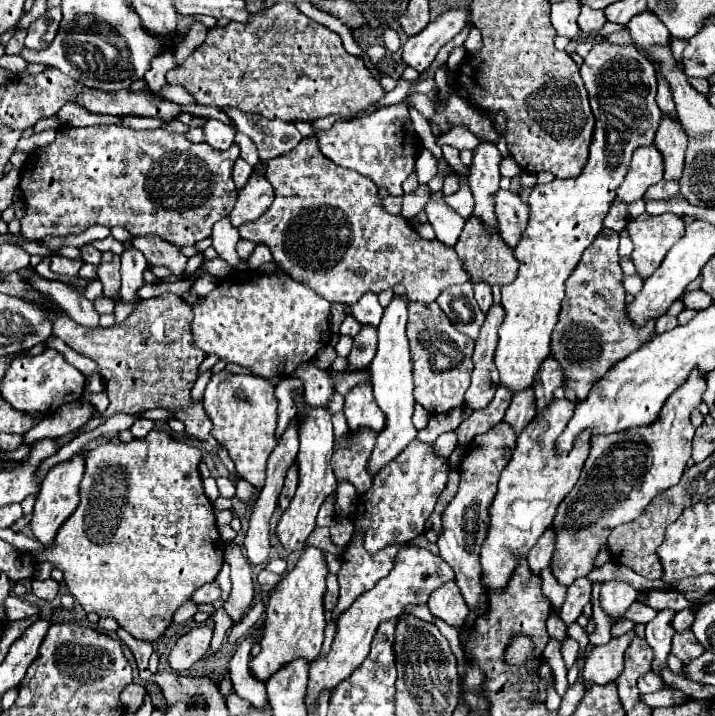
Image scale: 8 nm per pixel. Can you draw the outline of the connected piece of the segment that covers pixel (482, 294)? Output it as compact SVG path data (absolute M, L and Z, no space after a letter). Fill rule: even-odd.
M480 282L480 284L474 286L474 294L476 294L476 302L478 302L480 310L484 314L488 314L488 308L494 304L492 302L492 290L490 290L490 286L484 284L484 282Z

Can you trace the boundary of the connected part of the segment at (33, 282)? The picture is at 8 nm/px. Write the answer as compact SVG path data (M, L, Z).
M36 272L28 276L28 282L36 290L48 294L80 326L90 326L90 328L98 326L98 312L94 310L94 304L86 300L82 294L78 294L70 284L58 280L46 280Z

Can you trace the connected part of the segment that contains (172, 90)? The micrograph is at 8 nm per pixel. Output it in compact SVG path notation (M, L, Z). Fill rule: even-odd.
M166 84L162 90L164 90L164 92L162 92L162 96L164 96L164 98L168 98L170 102L176 102L176 104L194 104L194 98L192 98L188 92L184 92L184 88L182 88L182 86Z

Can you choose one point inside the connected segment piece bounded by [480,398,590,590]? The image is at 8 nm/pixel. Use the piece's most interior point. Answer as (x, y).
(536, 480)

